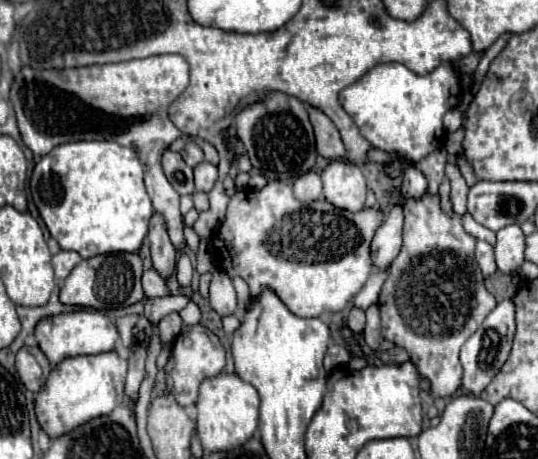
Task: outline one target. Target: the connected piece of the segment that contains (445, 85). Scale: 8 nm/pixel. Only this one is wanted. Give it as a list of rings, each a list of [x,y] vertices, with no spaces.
[[[398,62],[380,64],[372,68],[352,86],[340,92],[340,104],[346,114],[356,122],[360,134],[378,150],[396,152],[404,160],[386,162],[386,174],[396,178],[402,174],[404,166],[416,164],[430,152],[444,146],[444,126],[442,118],[452,108],[450,96],[460,92],[460,74],[446,62],[432,72],[418,76]]]

